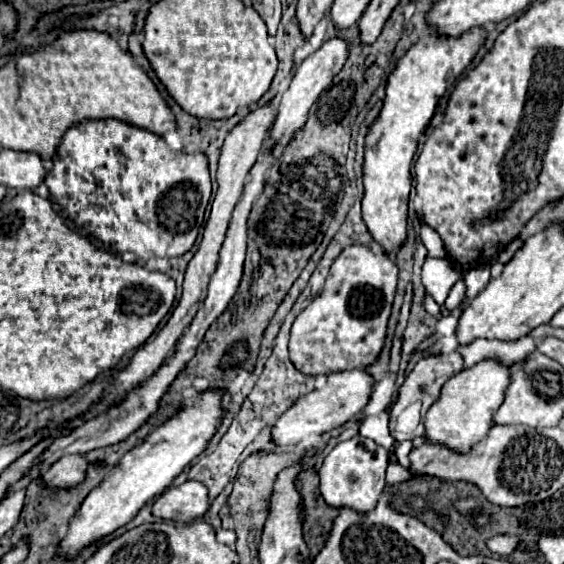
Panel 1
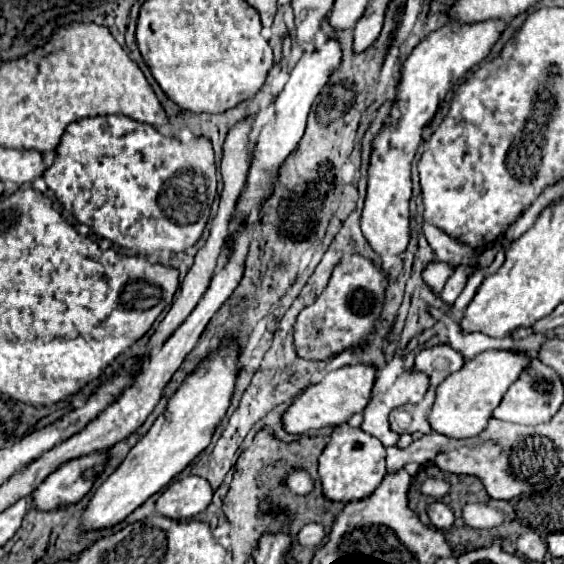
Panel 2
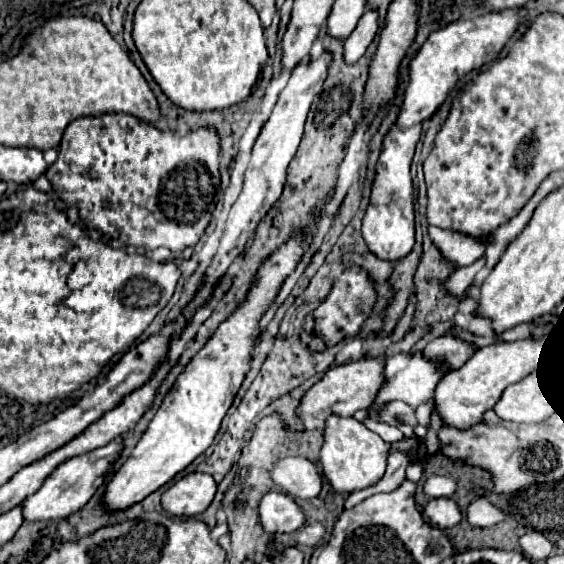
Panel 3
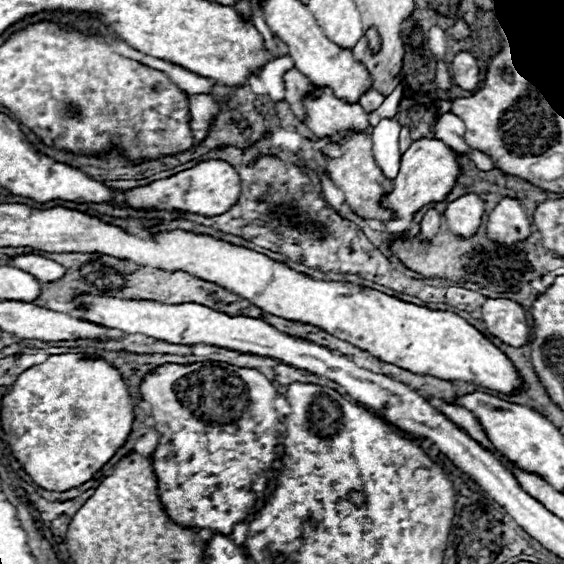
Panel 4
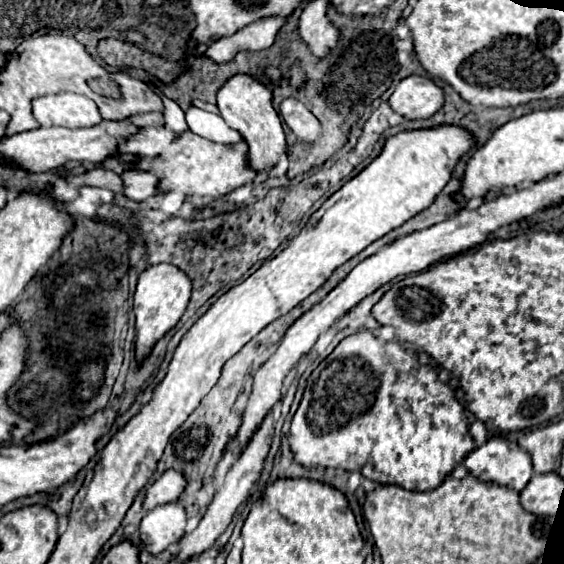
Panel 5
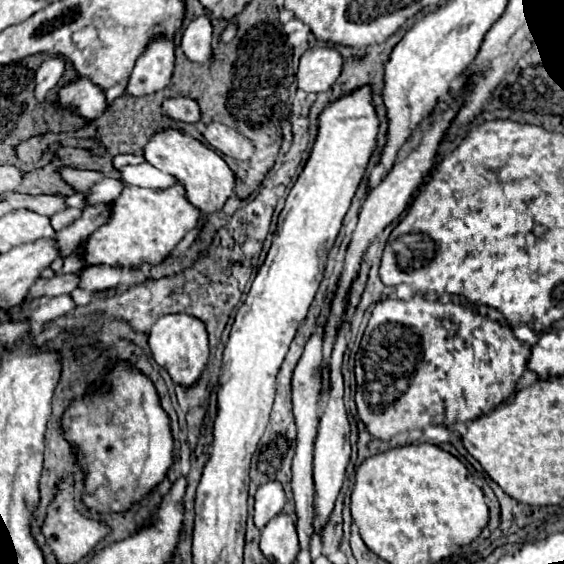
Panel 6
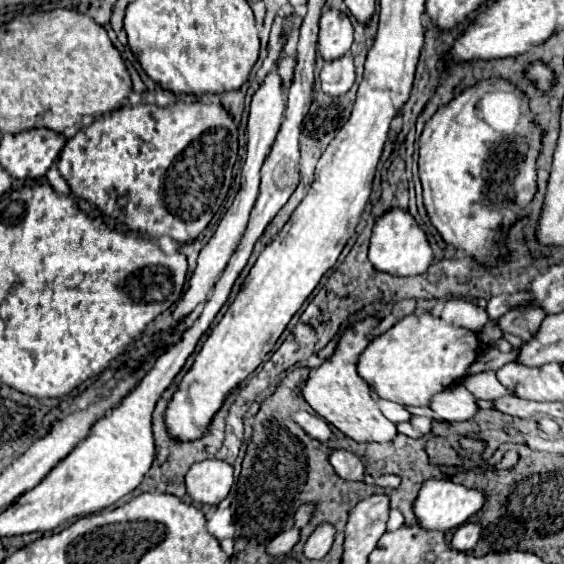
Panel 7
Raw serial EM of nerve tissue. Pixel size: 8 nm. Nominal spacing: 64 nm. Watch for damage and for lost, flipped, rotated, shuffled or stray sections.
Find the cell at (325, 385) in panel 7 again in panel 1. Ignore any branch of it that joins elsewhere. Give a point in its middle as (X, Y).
(353, 474)

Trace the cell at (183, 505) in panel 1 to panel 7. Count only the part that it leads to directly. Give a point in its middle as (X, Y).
(209, 482)

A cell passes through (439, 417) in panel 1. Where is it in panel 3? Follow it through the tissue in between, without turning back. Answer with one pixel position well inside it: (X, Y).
(462, 398)

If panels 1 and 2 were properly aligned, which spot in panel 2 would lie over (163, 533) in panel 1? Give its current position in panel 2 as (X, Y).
(161, 533)

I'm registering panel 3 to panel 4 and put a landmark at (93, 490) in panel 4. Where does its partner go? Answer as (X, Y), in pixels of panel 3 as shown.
(123, 50)

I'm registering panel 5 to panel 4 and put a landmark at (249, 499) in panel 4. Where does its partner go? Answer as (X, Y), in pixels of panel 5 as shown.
(457, 406)

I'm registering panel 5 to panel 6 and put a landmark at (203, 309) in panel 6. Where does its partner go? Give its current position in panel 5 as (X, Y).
(199, 270)

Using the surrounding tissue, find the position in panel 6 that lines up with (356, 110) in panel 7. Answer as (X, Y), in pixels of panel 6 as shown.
(244, 465)

